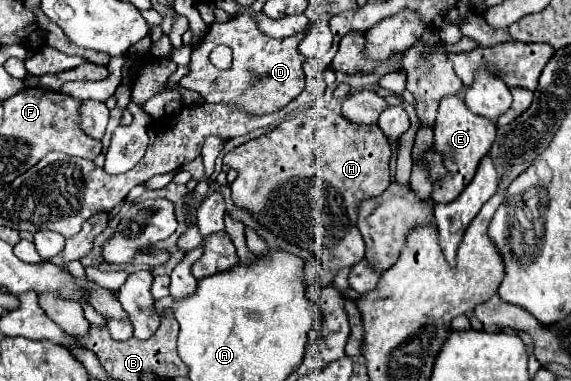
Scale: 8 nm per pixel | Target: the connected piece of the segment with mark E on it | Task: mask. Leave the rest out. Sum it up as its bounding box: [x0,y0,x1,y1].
[431,94,497,202]

